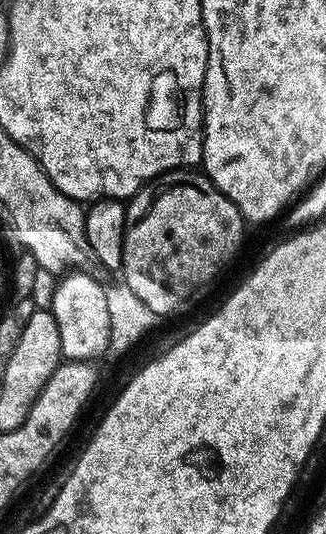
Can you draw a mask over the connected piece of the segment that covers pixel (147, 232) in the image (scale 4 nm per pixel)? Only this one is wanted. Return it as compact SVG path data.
M174 170L171 172L164 172L161 176L156 176L154 180L150 180L149 183L144 184L140 190L138 190L136 196L132 197L128 201L125 210L125 237L123 238L123 258L121 259L120 271L125 272L123 276L123 282L130 288L131 292L136 295L141 302L145 302L151 310L158 314L164 314L164 312L173 312L189 295L192 294L196 288L201 288L237 251L241 248L241 239L245 236L245 227L247 227L247 221L242 216L241 211L231 203L225 195L216 188L204 171L201 170Z

